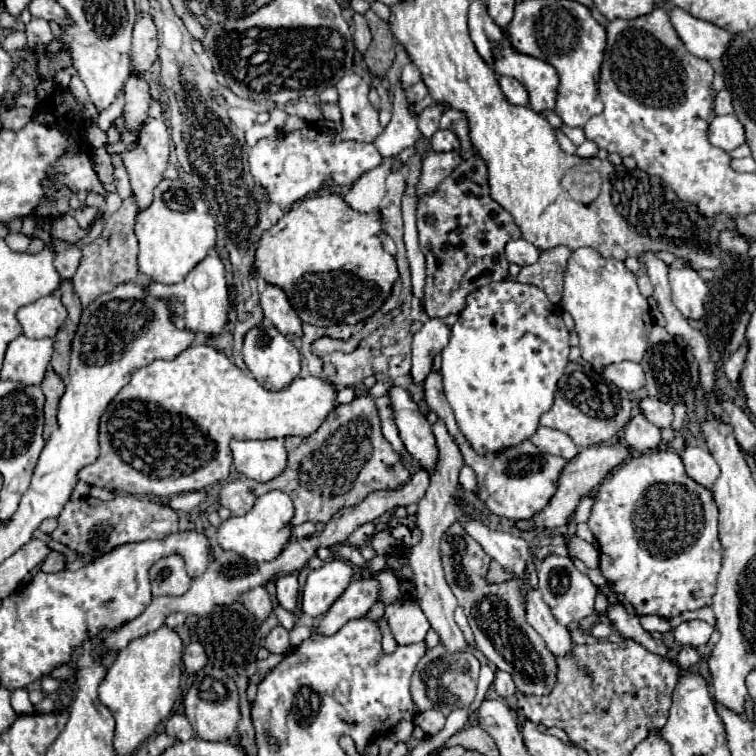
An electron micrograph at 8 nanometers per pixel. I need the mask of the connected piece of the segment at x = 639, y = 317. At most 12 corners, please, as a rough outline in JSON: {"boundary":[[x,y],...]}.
{"boundary":[[572,251],[560,305],[582,359],[642,361],[652,317],[636,275]]}

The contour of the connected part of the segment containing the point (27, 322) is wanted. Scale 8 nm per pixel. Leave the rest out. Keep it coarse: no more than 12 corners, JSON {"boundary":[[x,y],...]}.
{"boundary":[[46,295],[16,311],[30,339],[52,337],[66,319],[58,297]]}

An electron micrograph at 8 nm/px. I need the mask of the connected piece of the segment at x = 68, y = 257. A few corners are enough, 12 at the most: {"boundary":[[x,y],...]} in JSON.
{"boundary":[[60,239],[54,245],[54,267],[62,279],[72,279],[80,249]]}

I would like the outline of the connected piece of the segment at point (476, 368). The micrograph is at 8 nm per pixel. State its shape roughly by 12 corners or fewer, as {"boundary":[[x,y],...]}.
{"boundary":[[472,291],[442,351],[472,449],[530,439],[568,365],[560,305]]}

